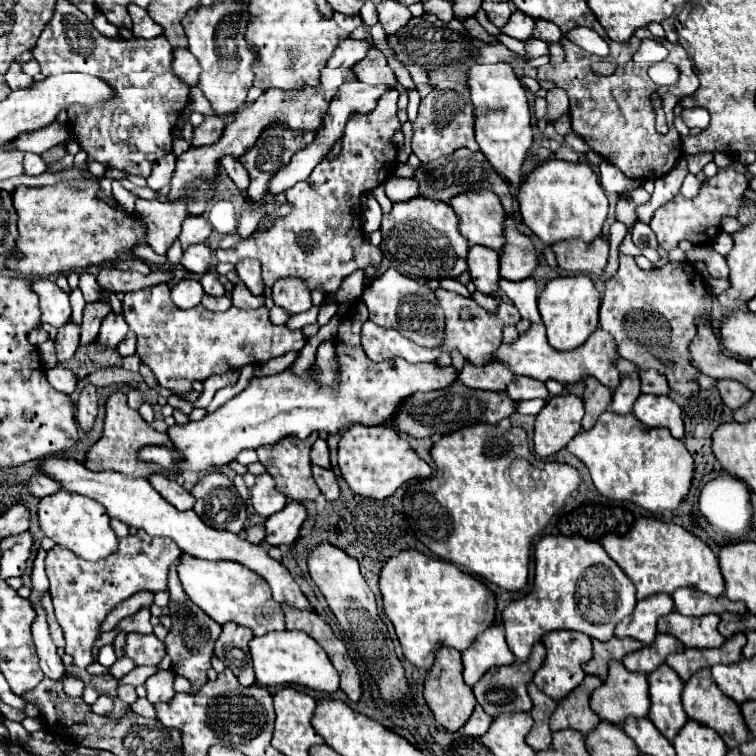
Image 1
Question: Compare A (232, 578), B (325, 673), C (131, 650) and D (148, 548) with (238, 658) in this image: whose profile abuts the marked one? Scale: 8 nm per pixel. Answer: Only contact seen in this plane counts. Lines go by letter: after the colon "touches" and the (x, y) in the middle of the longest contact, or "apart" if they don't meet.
A: touches (241, 625)
B: touches (251, 659)
C: apart
D: apart

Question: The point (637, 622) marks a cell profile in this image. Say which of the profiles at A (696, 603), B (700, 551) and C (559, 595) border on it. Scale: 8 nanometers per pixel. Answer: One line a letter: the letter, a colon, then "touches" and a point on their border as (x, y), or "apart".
A: touches (673, 602)
B: touches (655, 593)
C: touches (624, 617)

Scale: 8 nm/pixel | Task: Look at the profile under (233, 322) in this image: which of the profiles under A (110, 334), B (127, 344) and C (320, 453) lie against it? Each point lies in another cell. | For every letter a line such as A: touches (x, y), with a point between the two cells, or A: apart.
A: touches (125, 320)
B: touches (135, 339)
C: apart

